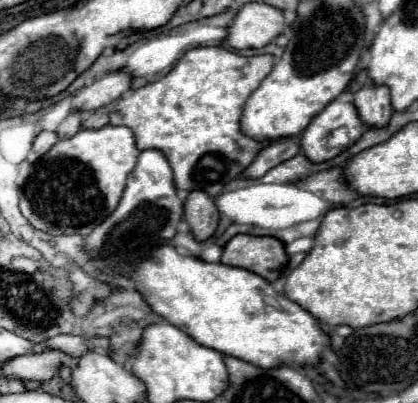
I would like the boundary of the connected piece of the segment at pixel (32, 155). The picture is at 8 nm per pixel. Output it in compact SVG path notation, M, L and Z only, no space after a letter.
M49 131L41 133L41 135L35 139L35 143L33 143L33 147L31 147L29 155L27 155L27 161L29 161L29 163L35 163L35 161L37 161L39 157L43 157L57 141L59 141L59 137L57 137L55 133L49 133Z

